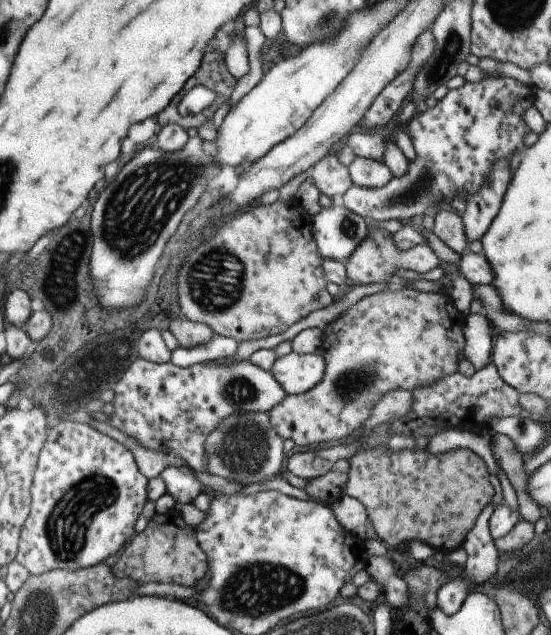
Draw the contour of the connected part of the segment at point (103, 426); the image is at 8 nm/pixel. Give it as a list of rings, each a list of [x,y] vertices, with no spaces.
[[[96,421],[94,423],[86,423],[86,425],[101,434],[109,436],[122,444],[127,450],[130,450],[136,468],[138,468],[147,481],[158,476],[162,469],[167,466],[185,465],[185,461],[182,461],[178,455],[154,453],[154,451],[148,451],[148,449],[140,447],[136,443],[136,439],[126,437],[124,433],[107,423]]]

